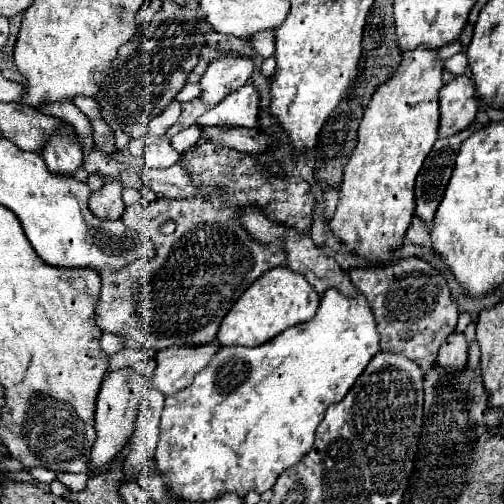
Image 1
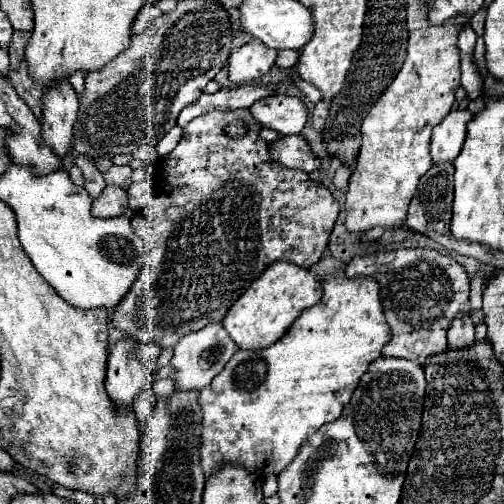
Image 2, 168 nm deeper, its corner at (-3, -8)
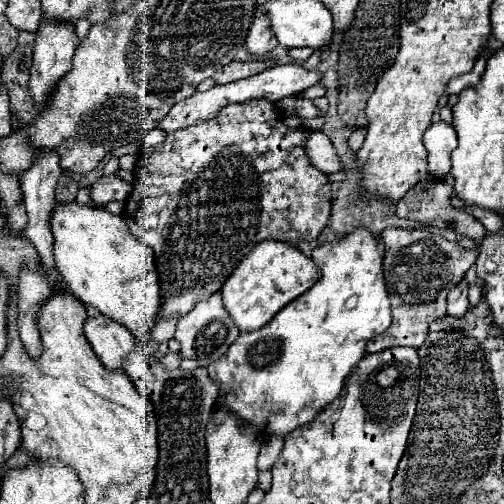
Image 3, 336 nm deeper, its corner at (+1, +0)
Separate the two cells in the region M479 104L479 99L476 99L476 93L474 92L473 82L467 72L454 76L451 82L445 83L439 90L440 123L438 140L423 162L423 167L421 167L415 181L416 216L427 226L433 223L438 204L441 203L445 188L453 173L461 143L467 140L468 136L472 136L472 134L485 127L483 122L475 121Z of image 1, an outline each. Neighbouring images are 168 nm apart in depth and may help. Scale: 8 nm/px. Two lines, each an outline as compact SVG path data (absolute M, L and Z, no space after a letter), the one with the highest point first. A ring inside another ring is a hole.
M469 73L454 76L439 90L440 123L438 137L448 137L475 121L479 110L474 85Z
M473 121L470 126L461 129L461 132L456 132L454 135L448 137L438 137L435 145L433 145L433 149L431 149L427 155L415 181L416 216L425 222L427 226L433 223L438 204L441 203L445 188L453 173L461 143L467 140L468 136L472 136L472 134L477 133L477 131L480 131L484 127L485 124L483 124L483 122Z

